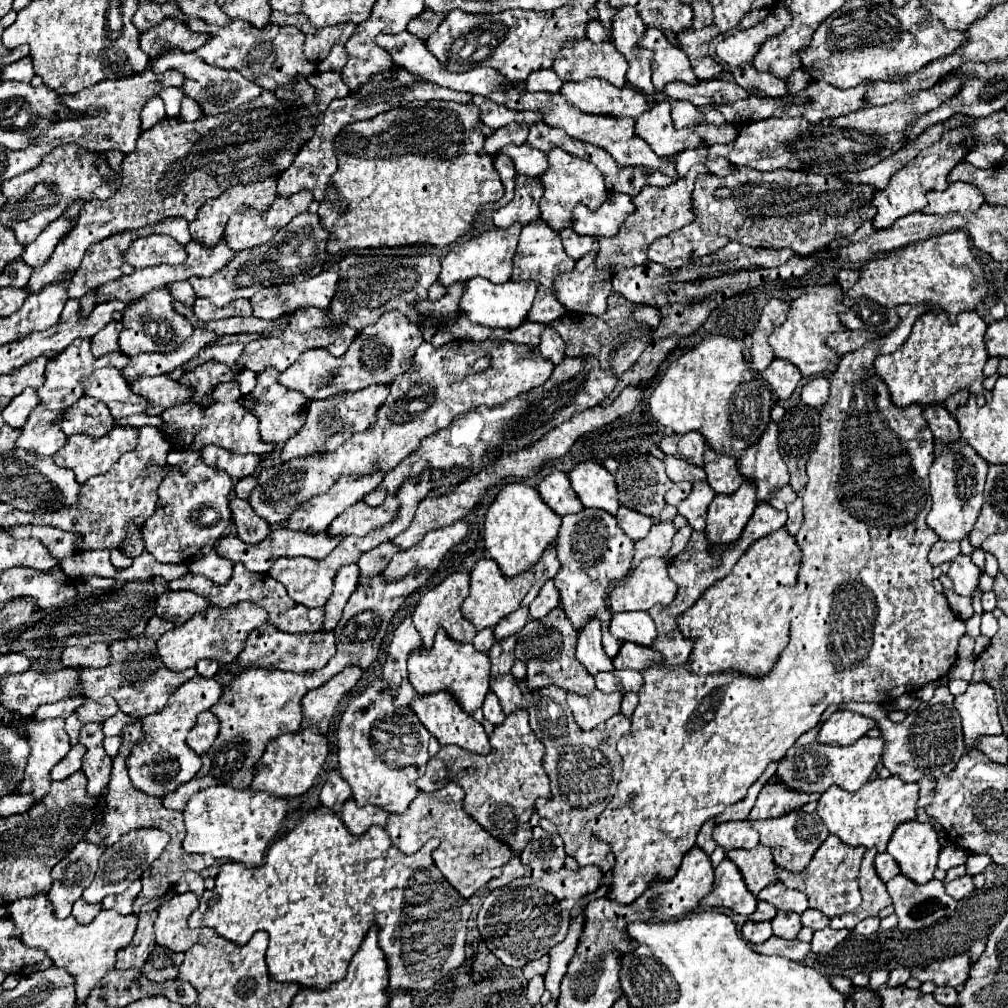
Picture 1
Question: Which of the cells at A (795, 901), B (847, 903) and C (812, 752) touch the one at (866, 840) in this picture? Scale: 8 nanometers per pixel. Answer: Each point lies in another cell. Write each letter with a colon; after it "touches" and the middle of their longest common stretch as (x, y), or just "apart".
A: apart
B: touches (847, 843)
C: touches (844, 789)

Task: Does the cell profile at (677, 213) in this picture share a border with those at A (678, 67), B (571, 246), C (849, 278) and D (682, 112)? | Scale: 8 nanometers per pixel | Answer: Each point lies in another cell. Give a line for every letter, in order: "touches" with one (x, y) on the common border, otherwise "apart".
A: apart
B: touches (598, 244)
C: apart
D: apart

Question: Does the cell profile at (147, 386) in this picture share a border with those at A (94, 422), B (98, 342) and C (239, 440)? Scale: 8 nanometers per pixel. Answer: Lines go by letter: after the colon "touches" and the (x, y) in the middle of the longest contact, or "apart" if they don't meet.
A: apart
B: apart
C: touches (171, 406)

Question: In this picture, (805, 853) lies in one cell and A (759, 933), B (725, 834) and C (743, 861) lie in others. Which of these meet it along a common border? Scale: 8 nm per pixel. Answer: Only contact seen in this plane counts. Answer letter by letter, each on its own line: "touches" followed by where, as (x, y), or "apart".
A: apart
B: touches (756, 830)
C: touches (771, 853)

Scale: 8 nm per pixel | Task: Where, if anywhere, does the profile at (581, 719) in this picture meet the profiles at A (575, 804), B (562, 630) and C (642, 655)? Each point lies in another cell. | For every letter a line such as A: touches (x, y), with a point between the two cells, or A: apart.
A: touches (577, 723)
B: touches (581, 694)
C: apart

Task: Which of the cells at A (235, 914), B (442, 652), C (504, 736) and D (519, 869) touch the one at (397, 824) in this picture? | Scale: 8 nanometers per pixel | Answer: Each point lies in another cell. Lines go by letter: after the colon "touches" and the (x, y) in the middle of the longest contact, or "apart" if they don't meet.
A: touches (431, 857)
B: apart
C: touches (493, 836)
D: touches (500, 873)

